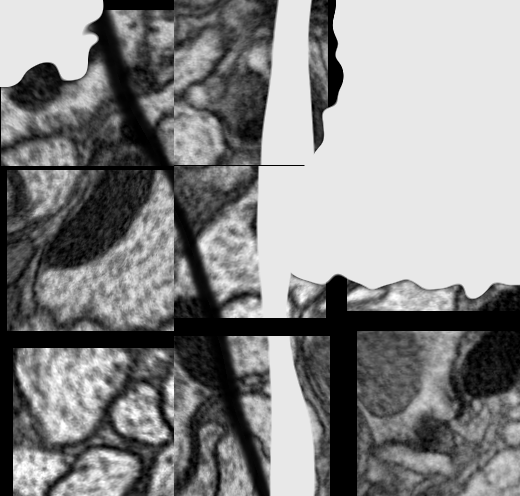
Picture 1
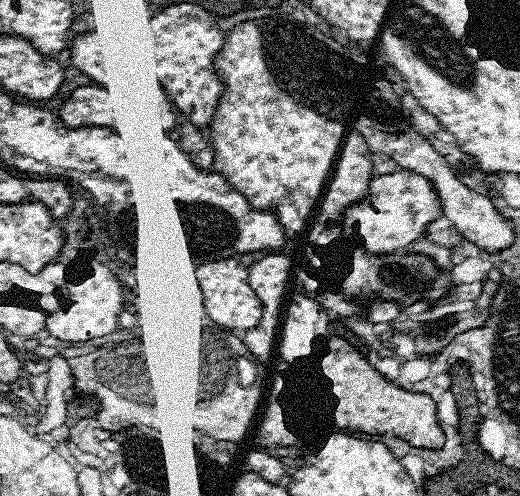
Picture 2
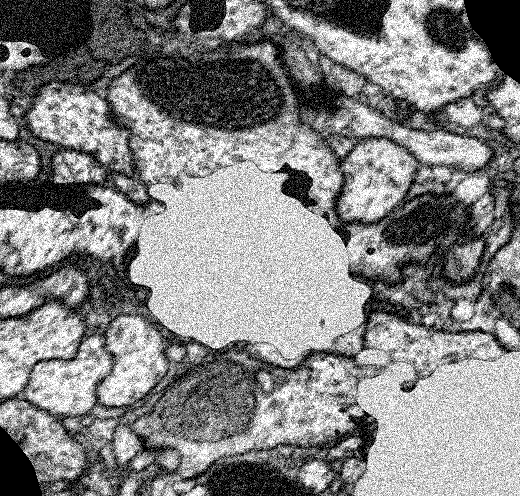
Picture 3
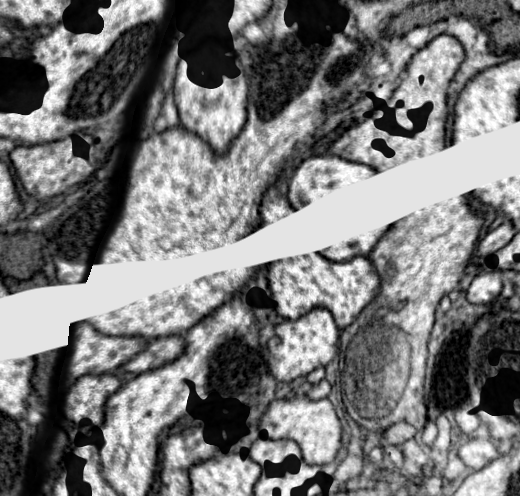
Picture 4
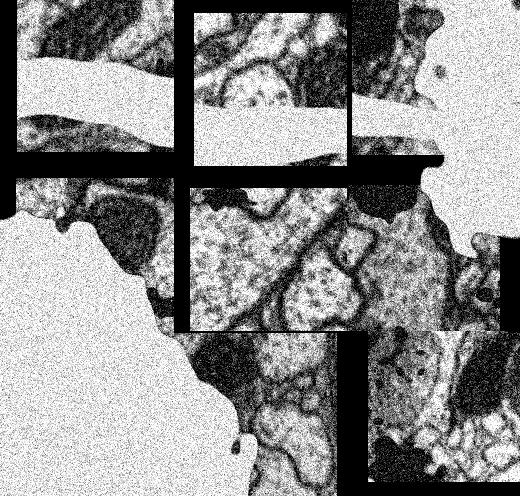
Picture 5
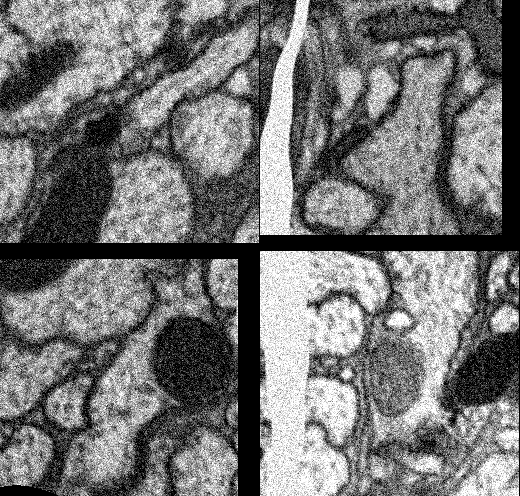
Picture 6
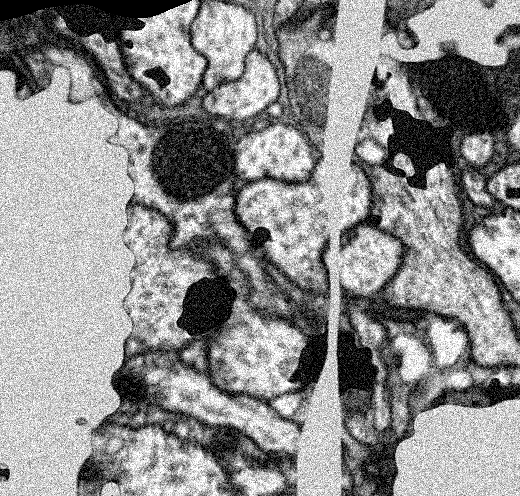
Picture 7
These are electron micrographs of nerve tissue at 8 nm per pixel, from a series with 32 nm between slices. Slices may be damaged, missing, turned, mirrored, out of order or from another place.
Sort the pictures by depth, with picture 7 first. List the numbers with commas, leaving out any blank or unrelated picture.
7, 6, 1, 2, 3, 5, 4

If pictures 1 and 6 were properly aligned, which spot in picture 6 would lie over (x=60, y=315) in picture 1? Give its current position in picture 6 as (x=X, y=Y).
(x=32, y=335)

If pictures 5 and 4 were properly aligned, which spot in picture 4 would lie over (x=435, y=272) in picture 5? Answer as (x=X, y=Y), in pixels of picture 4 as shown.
(x=460, y=238)

